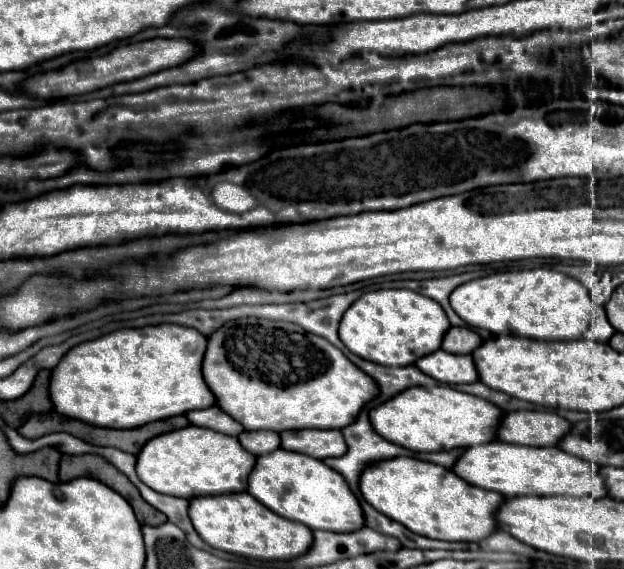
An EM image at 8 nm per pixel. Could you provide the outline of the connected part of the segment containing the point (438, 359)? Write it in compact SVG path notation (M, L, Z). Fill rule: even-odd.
M438 350L430 356L422 356L416 366L444 384L468 384L478 380L478 372L474 368L472 356L454 356L450 352Z

